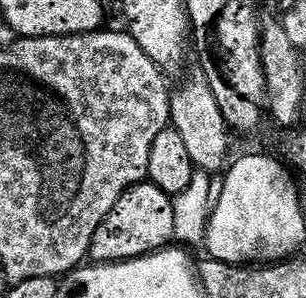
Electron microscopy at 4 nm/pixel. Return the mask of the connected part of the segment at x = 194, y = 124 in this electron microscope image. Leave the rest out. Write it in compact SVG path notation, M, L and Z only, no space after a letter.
M197 68L191 70L191 74L178 87L175 85L171 89L169 125L174 126L176 132L180 132L184 145L188 147L188 156L192 156L199 171L214 172L218 169L221 171L228 162L228 157L226 158L228 127L220 112L220 104L216 104L216 96L212 96L212 88L208 88L204 72Z

